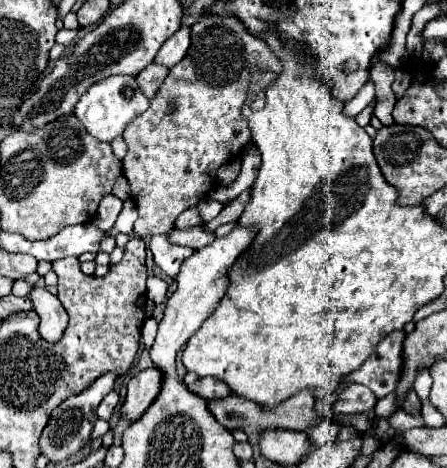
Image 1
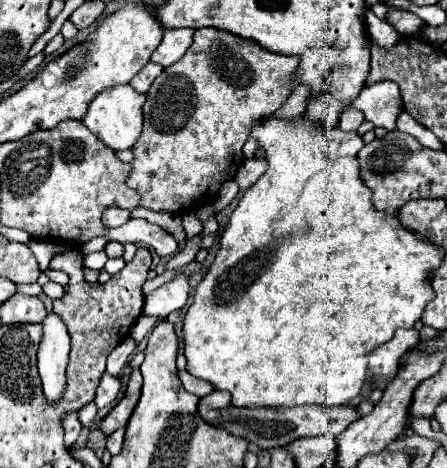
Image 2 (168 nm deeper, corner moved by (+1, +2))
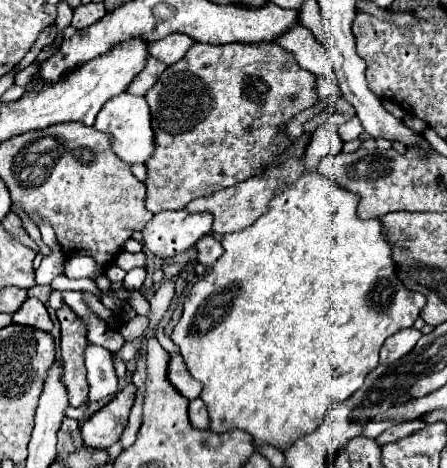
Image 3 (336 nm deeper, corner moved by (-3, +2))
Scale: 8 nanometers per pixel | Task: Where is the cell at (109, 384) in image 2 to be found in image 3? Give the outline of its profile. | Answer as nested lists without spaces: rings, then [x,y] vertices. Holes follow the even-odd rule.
[[[86,346],[84,350],[86,380],[90,386],[90,400],[110,398],[118,392],[118,378],[112,366],[112,354],[102,346]]]

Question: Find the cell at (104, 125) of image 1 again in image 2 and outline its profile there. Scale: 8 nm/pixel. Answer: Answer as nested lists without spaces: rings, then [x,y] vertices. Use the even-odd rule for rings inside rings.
[[[130,84],[106,88],[90,102],[86,116],[82,118],[82,124],[112,150],[132,148],[132,144],[138,140],[138,136],[142,132],[142,104],[144,104],[144,100],[146,100],[146,96],[136,92]]]

